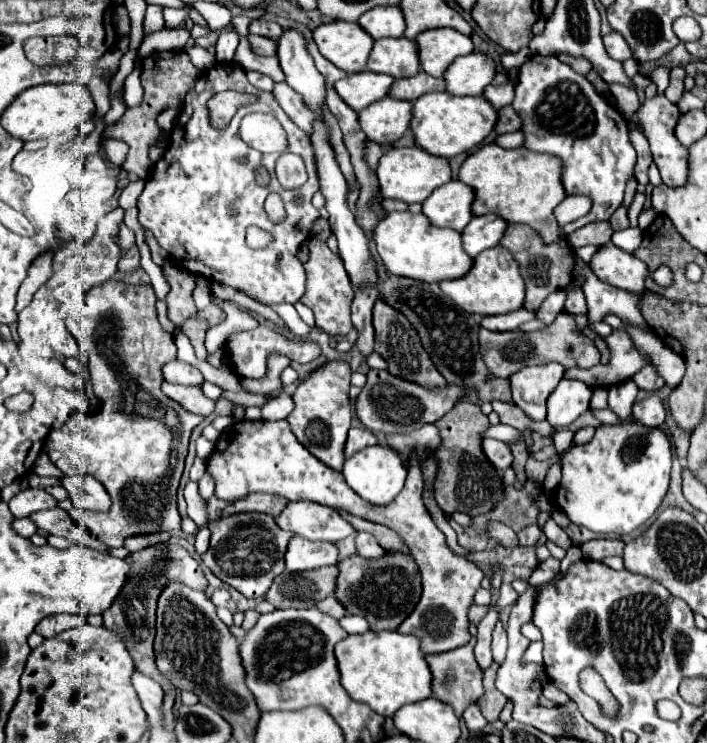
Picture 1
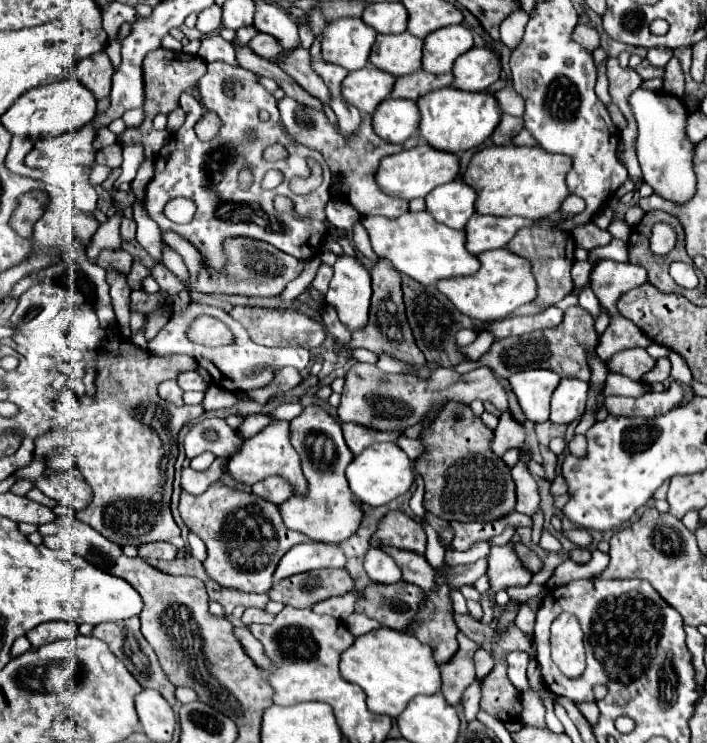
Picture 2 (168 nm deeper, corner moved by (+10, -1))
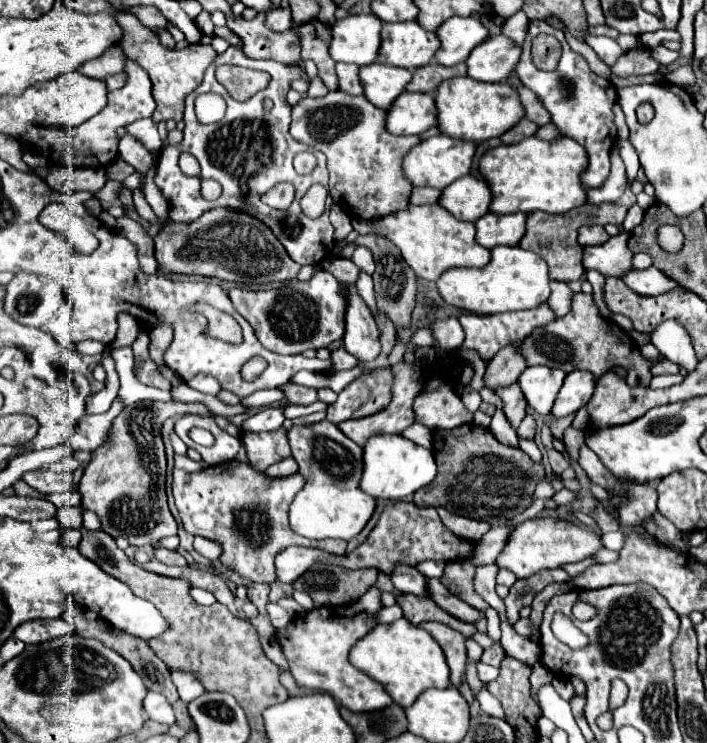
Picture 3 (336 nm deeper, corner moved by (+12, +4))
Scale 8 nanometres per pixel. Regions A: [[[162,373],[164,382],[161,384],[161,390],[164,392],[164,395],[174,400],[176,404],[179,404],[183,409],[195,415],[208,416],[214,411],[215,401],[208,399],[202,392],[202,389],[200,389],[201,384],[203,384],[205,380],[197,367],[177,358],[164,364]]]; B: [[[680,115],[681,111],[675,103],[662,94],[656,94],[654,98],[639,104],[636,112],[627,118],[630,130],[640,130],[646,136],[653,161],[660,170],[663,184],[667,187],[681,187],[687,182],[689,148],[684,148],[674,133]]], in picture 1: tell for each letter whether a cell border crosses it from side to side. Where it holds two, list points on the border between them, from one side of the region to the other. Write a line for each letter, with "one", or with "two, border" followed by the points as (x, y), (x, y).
A: two, border (164, 381), (182, 384), (200, 386)
B: one

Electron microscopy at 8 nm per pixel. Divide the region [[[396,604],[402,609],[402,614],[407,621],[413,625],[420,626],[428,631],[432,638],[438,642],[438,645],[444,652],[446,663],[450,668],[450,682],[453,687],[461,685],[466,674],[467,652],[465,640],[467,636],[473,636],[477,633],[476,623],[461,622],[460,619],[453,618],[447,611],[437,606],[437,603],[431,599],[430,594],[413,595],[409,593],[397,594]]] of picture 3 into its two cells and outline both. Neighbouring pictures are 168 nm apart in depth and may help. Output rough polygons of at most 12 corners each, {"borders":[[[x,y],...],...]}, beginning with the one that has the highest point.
{"borders":[[[397,594],[407,621],[443,623],[465,636],[476,623],[461,622],[437,606],[430,594]],[[423,622],[444,652],[453,687],[466,674],[467,636],[443,623]]]}

